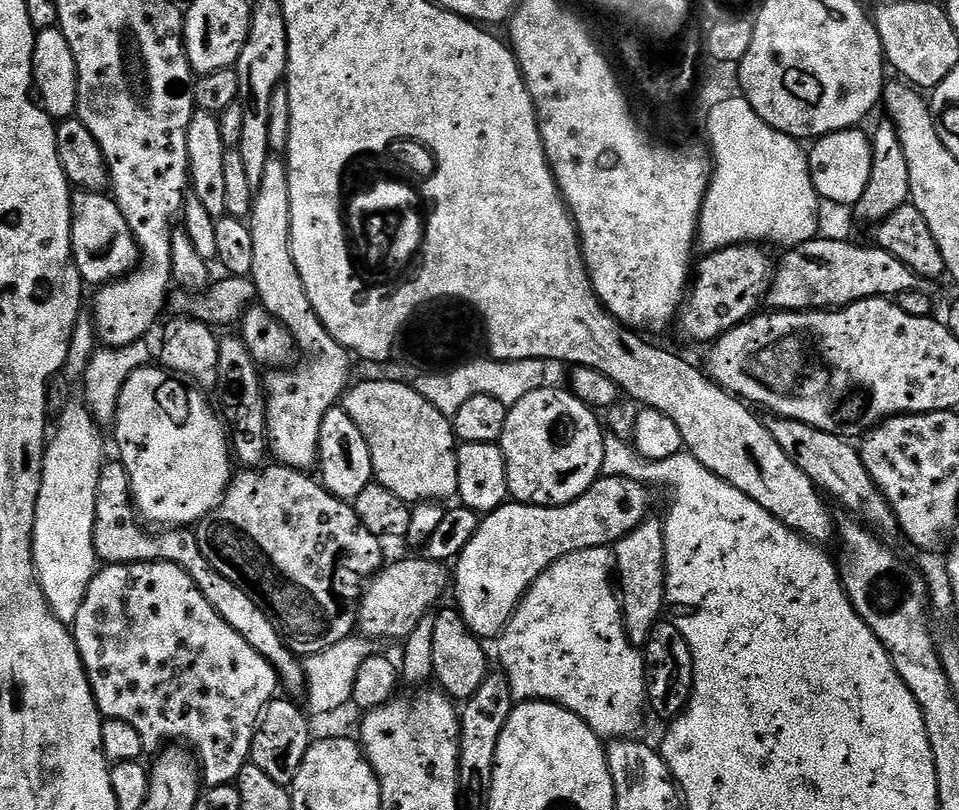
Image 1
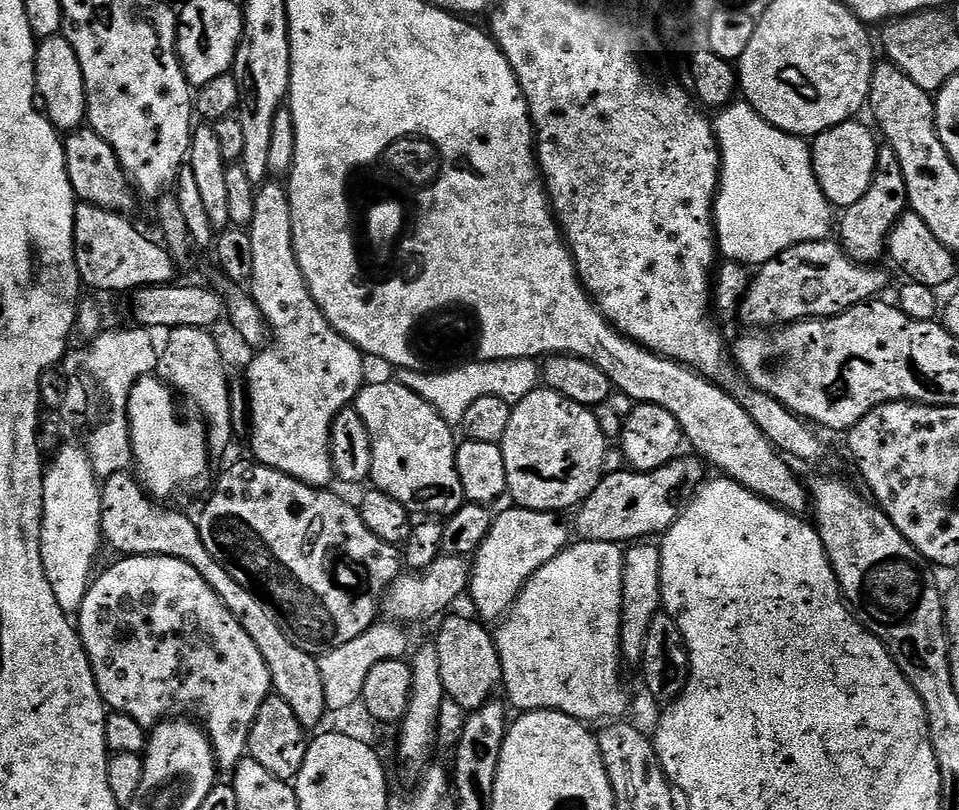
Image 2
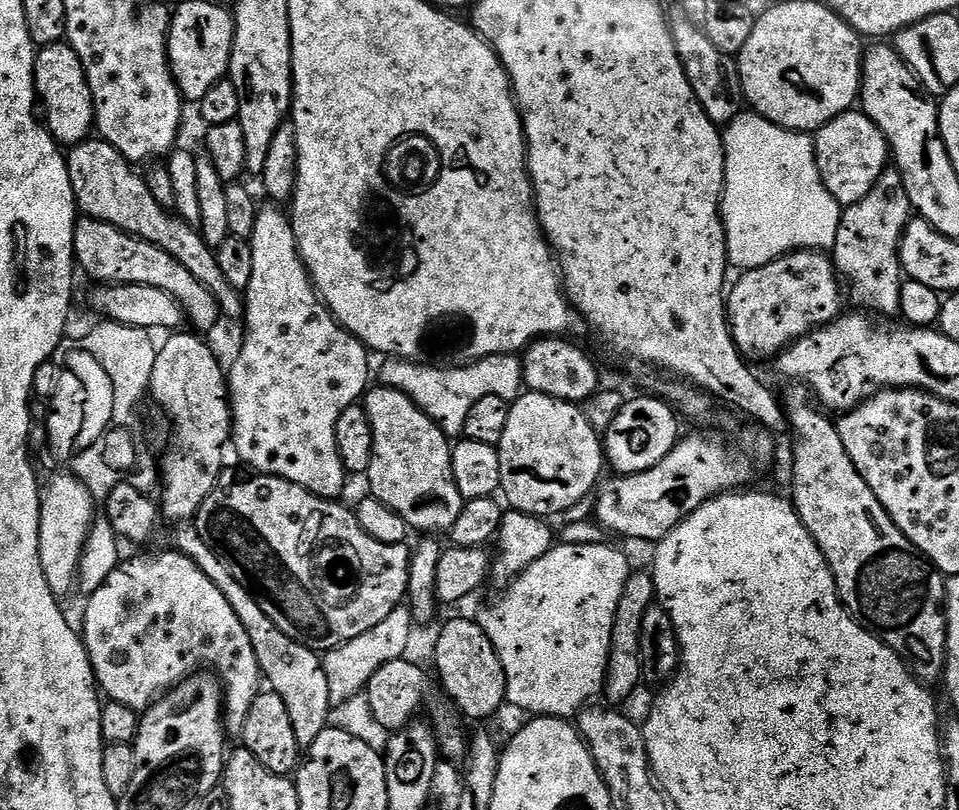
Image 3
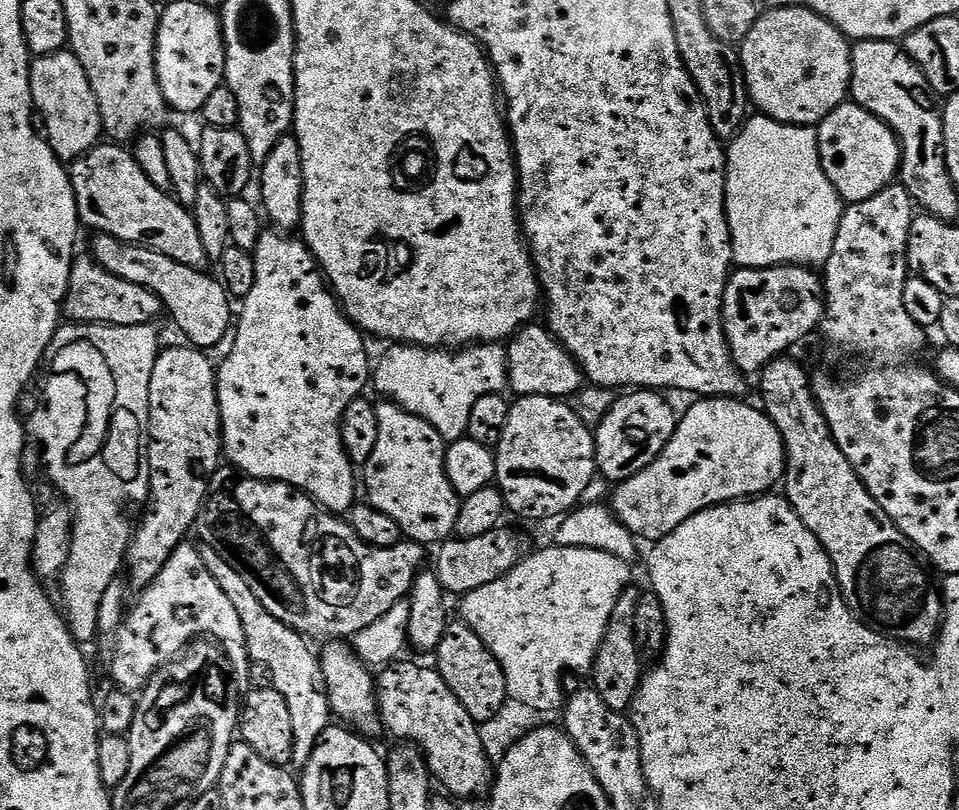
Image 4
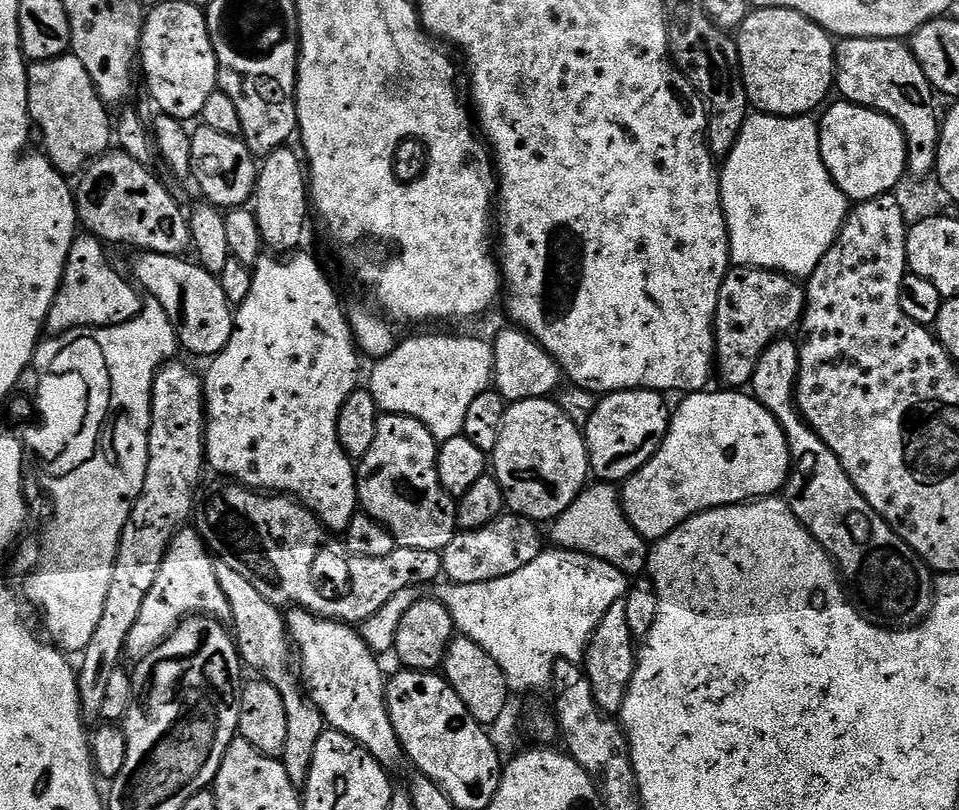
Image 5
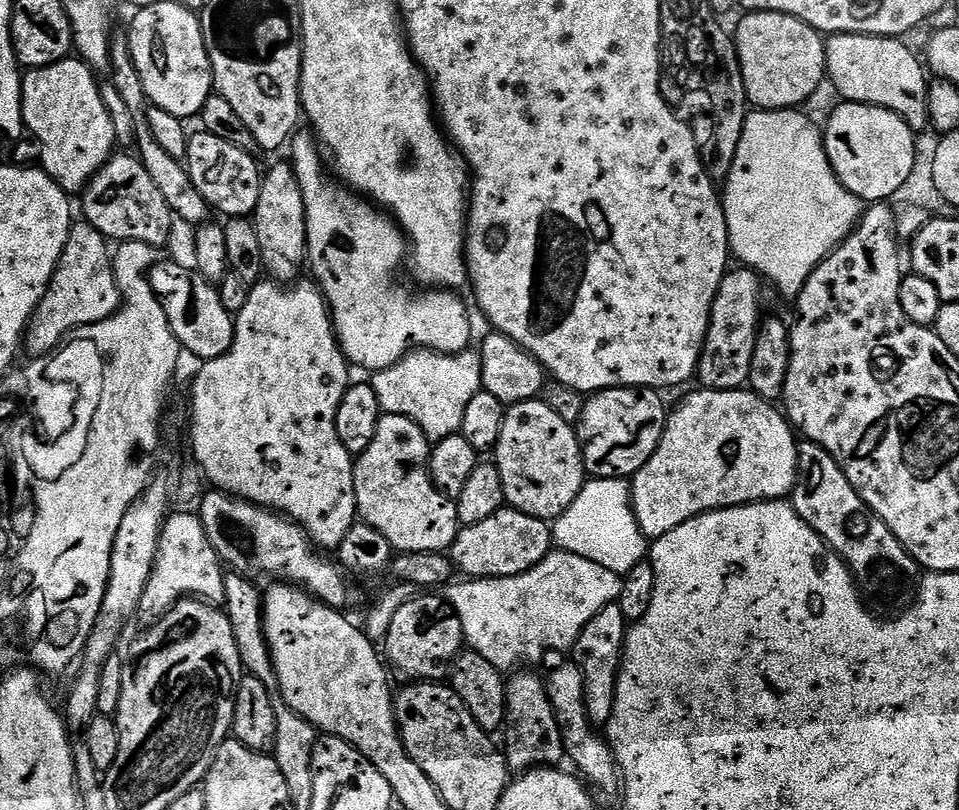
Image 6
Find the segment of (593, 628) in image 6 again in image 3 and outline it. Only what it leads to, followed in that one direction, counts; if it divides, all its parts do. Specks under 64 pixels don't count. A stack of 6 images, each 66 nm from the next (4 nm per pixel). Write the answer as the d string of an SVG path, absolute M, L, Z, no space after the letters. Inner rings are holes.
M633 571L622 590L622 598L618 598L618 614L614 614L614 630L610 638L610 658L604 679L603 699L612 706L624 706L642 684L642 662L640 647L642 646L642 617L656 600L656 587L652 581L651 571Z

